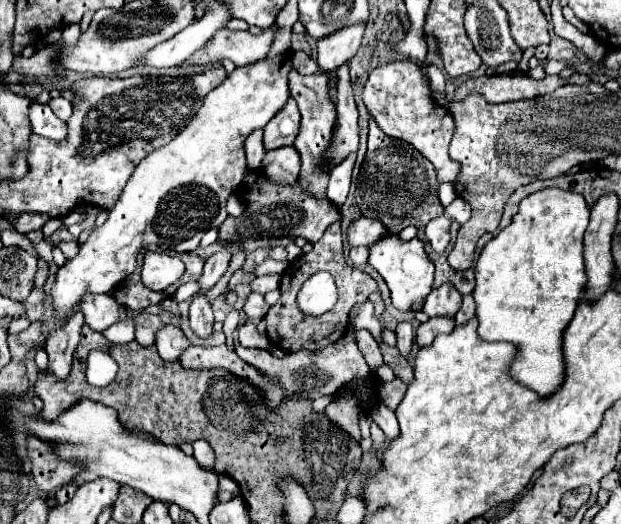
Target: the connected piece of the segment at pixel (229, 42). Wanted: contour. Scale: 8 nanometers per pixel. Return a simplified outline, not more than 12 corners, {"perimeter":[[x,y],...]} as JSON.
{"perimeter":[[278,24],[254,36],[224,28],[184,64],[232,60],[248,66],[268,56]]}

